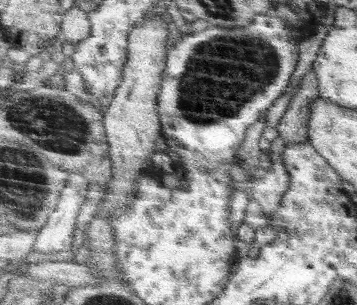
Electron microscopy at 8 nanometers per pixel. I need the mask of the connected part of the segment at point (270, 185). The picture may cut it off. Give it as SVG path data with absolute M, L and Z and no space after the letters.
M280 137L274 141L269 154L273 164L266 171L266 174L259 181L246 181L240 187L264 206L264 209L269 213L269 219L273 220L278 208L284 202L284 195L292 187L292 174L286 162L284 162L284 151L290 147L286 139Z

